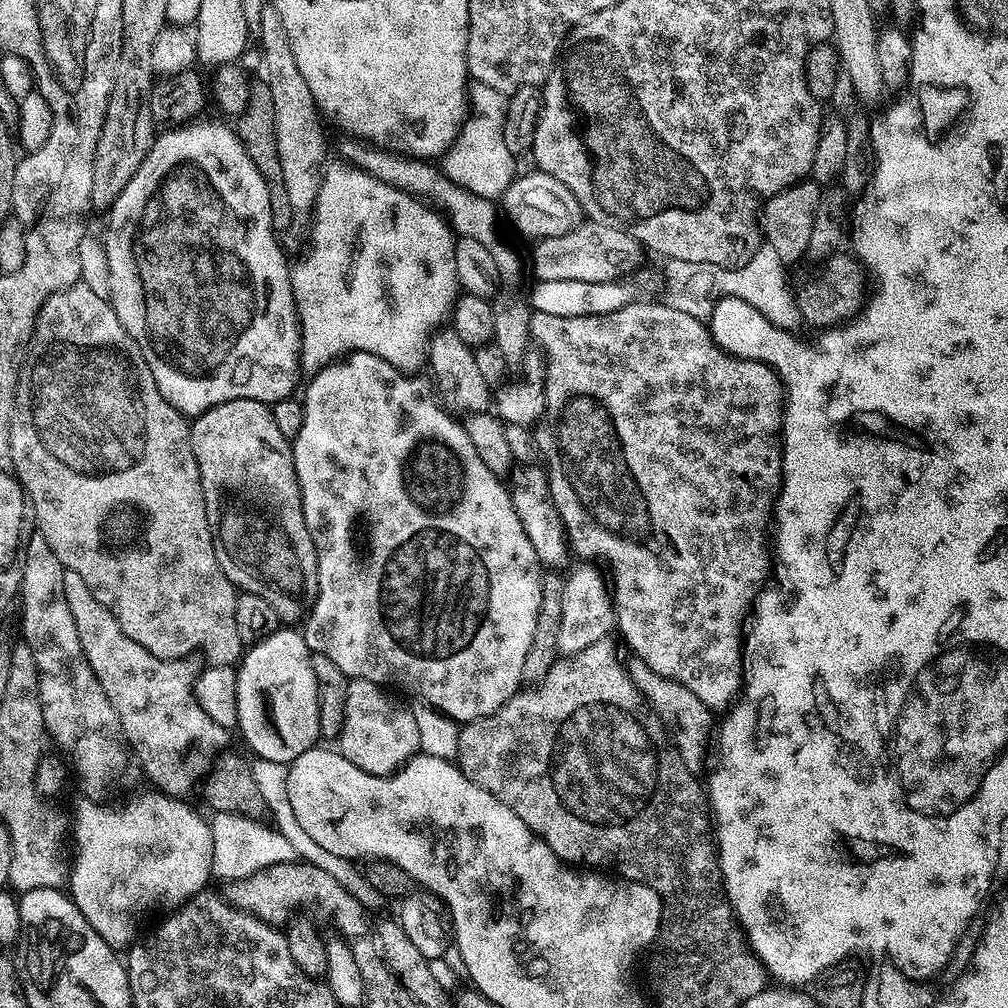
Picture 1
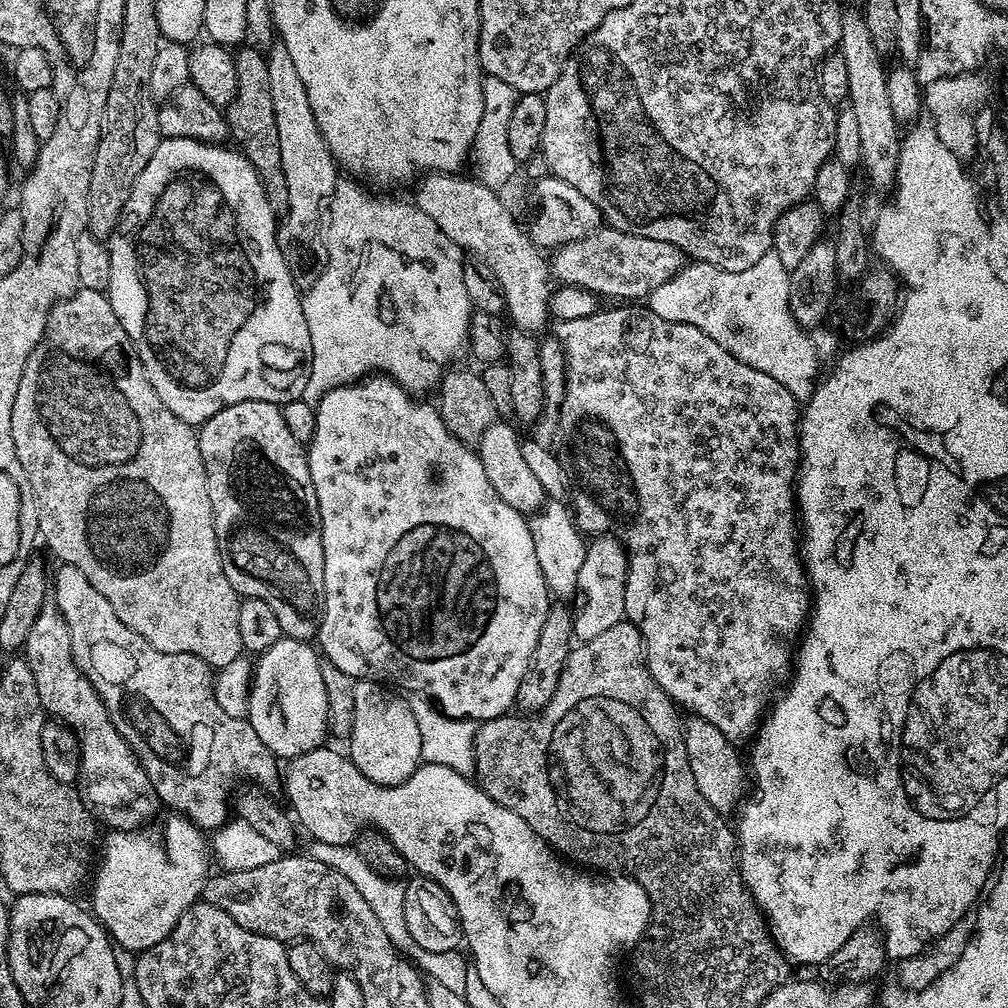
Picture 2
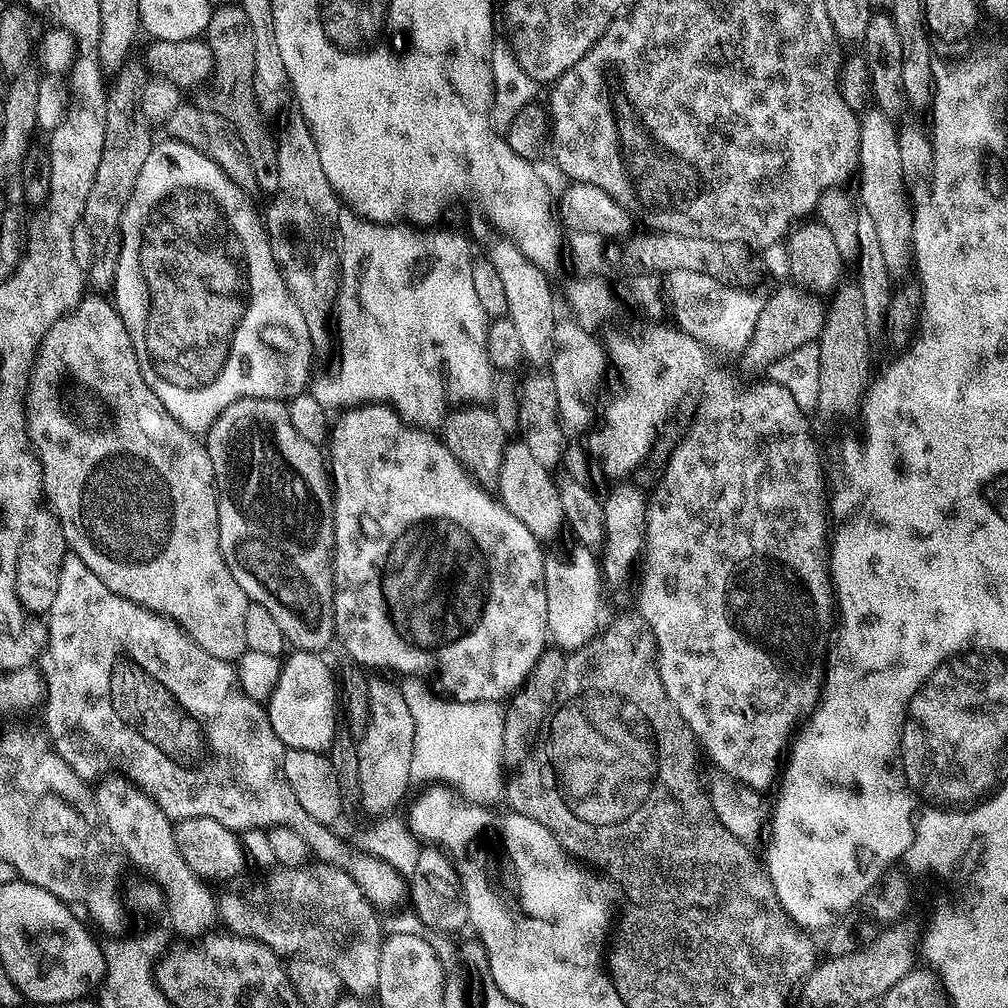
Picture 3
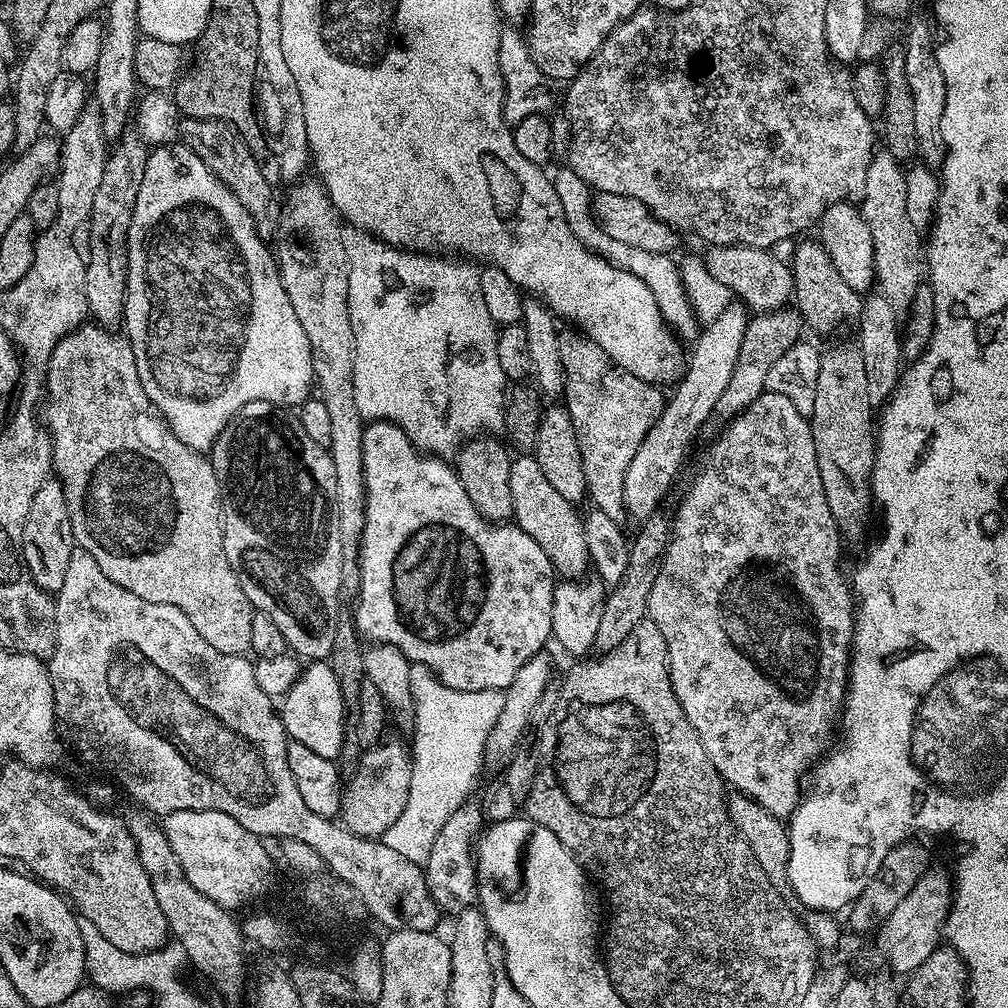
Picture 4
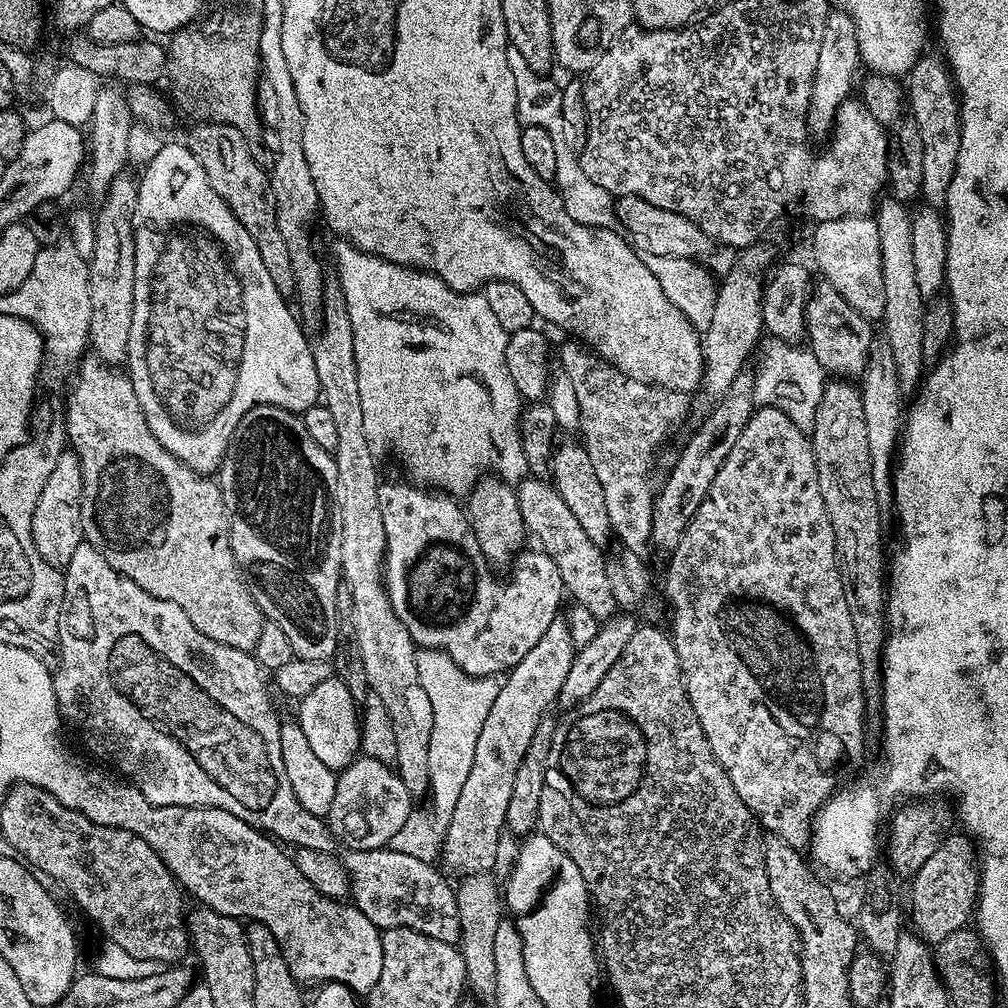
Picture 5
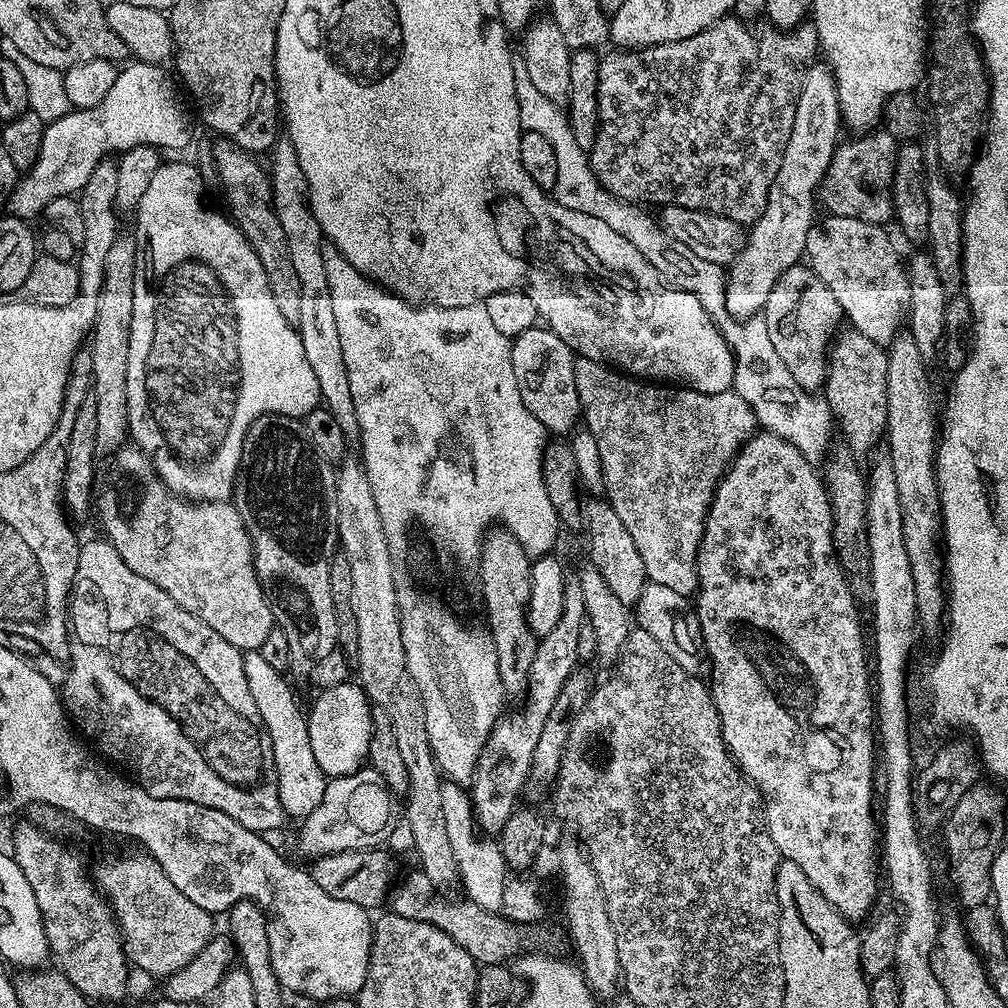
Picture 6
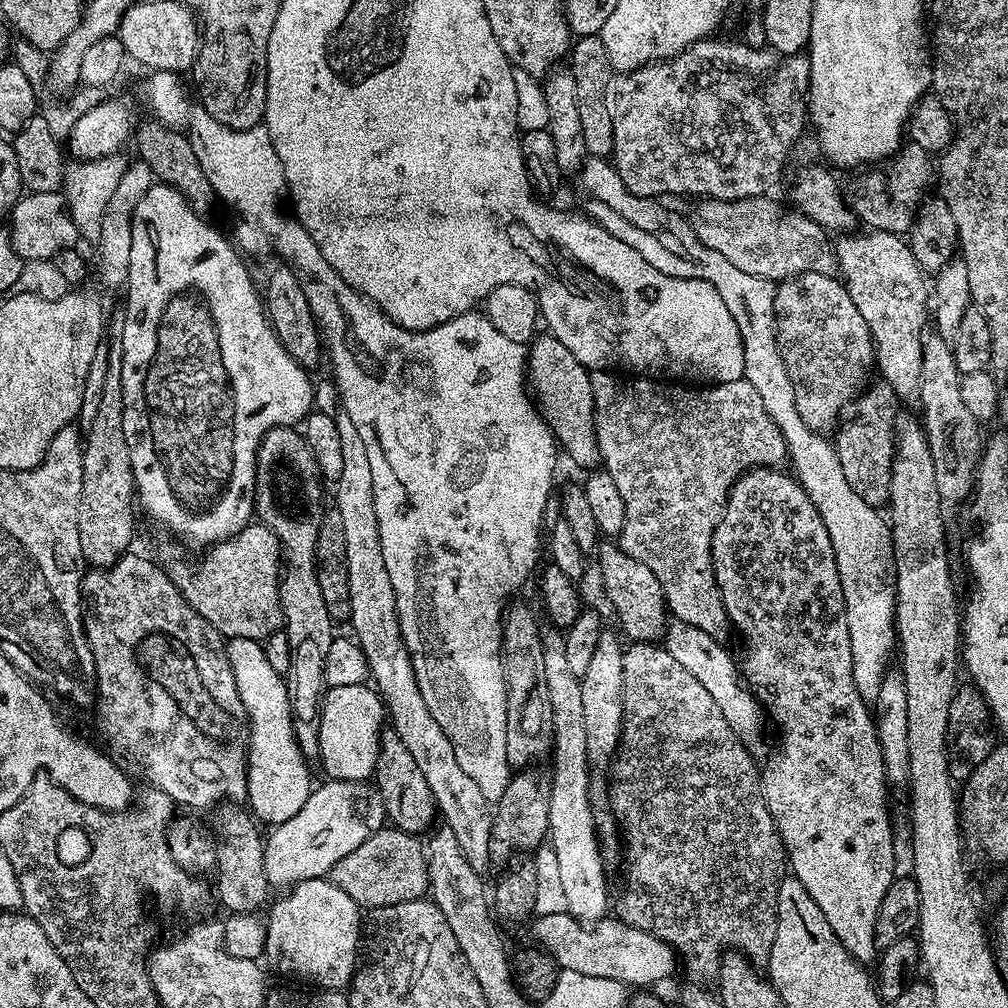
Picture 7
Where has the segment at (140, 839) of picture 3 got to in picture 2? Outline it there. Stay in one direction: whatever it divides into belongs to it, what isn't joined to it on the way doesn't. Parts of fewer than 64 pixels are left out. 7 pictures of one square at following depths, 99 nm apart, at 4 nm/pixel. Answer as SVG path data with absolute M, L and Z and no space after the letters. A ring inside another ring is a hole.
M46 606L38 614L38 618L34 618L34 627L30 629L30 634L24 643L22 658L34 674L34 682L38 686L38 698L45 713L64 727L70 728L76 735L80 746L80 774L74 787L84 799L84 805L91 810L101 825L109 824L107 827L117 832L135 832L148 826L146 824L155 818L156 811L161 811L162 808L158 794L134 750L126 742L126 738L118 734L98 690L94 690L94 686L85 678L84 671L74 662L70 630L55 606Z

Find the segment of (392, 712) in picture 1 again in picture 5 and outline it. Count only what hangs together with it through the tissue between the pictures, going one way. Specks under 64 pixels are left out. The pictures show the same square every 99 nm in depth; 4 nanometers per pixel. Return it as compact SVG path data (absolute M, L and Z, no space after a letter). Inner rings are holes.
M361 755L337 775L334 806L330 806L326 823L329 830L332 831L333 837L339 843L341 840L345 844L343 846L345 849L357 848L363 852L369 852L371 848L383 848L391 845L394 834L398 834L398 830L409 827L408 815L412 812L412 804L414 804L414 797L406 790L395 767Z

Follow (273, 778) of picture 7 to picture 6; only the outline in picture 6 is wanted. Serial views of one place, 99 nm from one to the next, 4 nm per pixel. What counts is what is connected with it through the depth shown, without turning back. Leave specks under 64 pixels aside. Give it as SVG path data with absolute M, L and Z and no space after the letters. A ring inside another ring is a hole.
M259 650L244 652L244 665L246 682L250 682L250 694L254 702L258 702L258 714L262 714L262 722L270 734L270 746L274 750L278 798L289 817L309 816L318 806L318 802L322 802L322 794L326 794L328 780L314 759L314 750L310 750L305 709L303 707L300 709L300 704L296 701L291 686L288 685L289 677L274 670L274 666L269 666Z

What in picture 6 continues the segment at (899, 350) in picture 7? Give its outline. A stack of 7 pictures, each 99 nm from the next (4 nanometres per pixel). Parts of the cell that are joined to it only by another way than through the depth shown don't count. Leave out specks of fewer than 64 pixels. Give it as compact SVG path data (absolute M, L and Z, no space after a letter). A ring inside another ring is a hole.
M831 214L825 215L825 217L825 220L817 219L813 223L810 234L806 234L804 251L807 267L815 270L818 278L822 278L822 282L826 282L826 286L830 286L830 294L834 294L834 298L838 298L838 306L843 319L847 323L849 320L852 323L849 325L855 331L866 334L866 338L870 338L870 342L888 346L892 343L892 339L901 335L908 318L910 282L905 261L902 256L900 260L891 238L884 233L885 229L881 225L862 222L858 218L842 218Z

